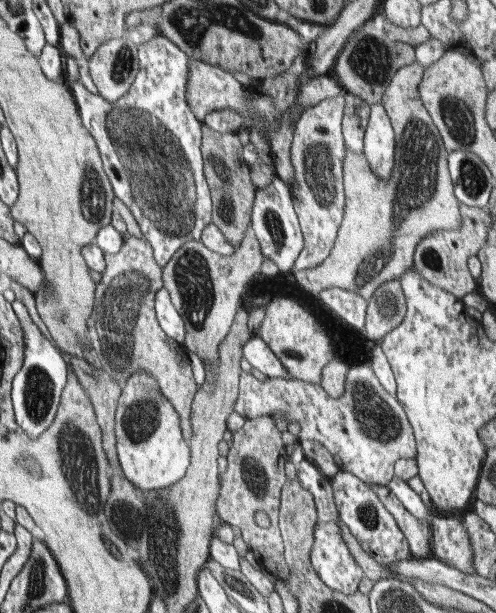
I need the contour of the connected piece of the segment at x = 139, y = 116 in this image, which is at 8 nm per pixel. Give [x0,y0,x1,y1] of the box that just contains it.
[71,35,213,268]

